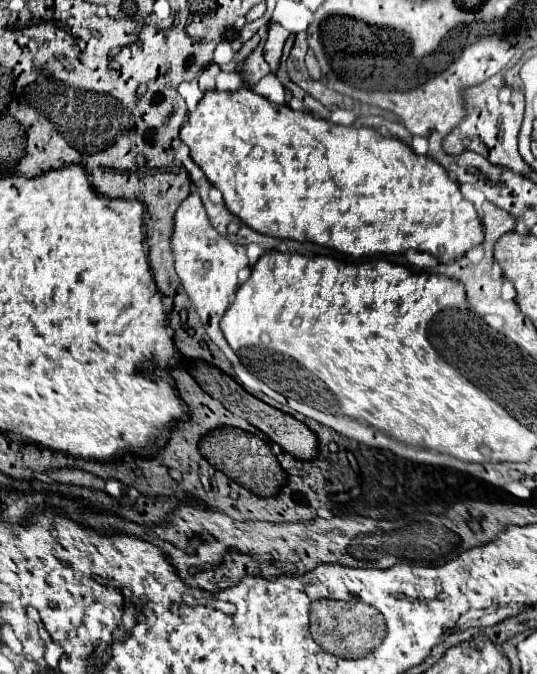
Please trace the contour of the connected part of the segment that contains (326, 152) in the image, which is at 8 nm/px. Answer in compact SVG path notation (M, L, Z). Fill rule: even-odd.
M241 88L237 92L219 92L219 90L205 92L203 98L199 100L197 108L193 112L189 112L187 122L181 126L179 138L181 138L181 142L185 142L189 146L193 162L205 172L207 180L223 194L225 206L241 222L245 222L249 228L253 228L253 230L257 230L257 232L261 232L265 236L289 238L289 240L299 240L299 242L315 242L319 246L327 246L327 248L333 248L337 252L345 252L345 254L351 254L351 256L357 256L357 258L359 256L373 256L373 254L401 254L401 252L407 252L407 250L417 250L417 252L429 252L439 262L451 262L457 256L463 256L469 248L479 246L483 242L483 228L481 228L479 214L473 208L473 204L467 202L461 196L457 182L449 178L447 170L441 164L437 164L433 158L417 156L401 140L397 140L397 138L393 138L389 134L381 136L373 128L339 126L339 124L333 124L329 120L317 118L311 112L293 110L287 104L277 106L277 104L269 102L267 98L255 94L249 88Z

